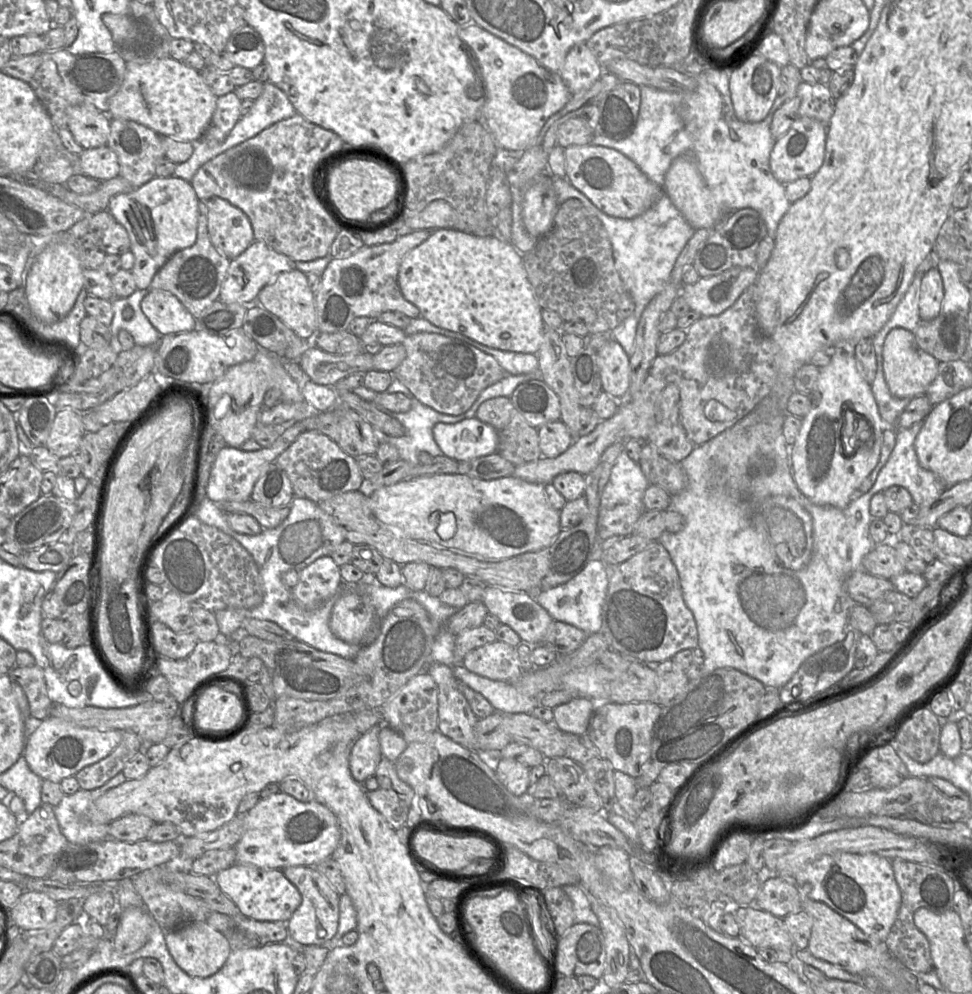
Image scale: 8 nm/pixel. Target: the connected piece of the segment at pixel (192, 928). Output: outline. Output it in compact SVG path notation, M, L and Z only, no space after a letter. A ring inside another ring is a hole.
M206 921L190 922L165 932L166 947L174 962L192 977L209 977L226 962L231 948L226 937L212 928Z

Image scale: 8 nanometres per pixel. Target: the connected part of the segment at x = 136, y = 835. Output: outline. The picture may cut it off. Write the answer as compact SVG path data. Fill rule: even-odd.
M127 814L108 825L108 837L122 842L137 842L146 839L155 822L141 814Z

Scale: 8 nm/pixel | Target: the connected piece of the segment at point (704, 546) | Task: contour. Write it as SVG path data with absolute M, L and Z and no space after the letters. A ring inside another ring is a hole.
M753 410L735 425L723 431L711 440L699 446L694 445L692 452L680 462L680 465L687 475L687 485L680 493L671 495L670 507L668 508L679 512L685 519L685 525L682 530L676 533L664 531L658 539L658 541L669 553L669 556L677 569L684 602L693 613L696 622L698 631L698 647L700 647L704 653L702 673L710 673L720 668L733 668L758 680L767 689L781 689L791 680L793 675L798 671L799 667L809 657L844 638L844 630L848 623L849 611L854 604L853 600L845 590L845 581L852 573L862 569L862 561L864 557L873 549L874 546L876 546L871 540L869 534L870 523L873 519L870 513L870 501L872 497L876 493L883 492L889 487L901 486L909 491L915 504L919 507L925 507L936 502L942 493L947 489L933 472L924 469L918 461L914 442L923 425L923 421L920 421L909 428L897 429L895 447L890 454L887 463L881 469L873 487L867 493L862 494L857 490L855 497L845 508L816 505L801 493L794 481L791 470L790 447L786 444L783 436L782 426L784 418L784 413L777 413L777 415L770 418L768 421L762 421L760 420L760 416ZM778 495L793 498L802 507L804 507L812 517L812 555L808 564L800 570L785 568L777 562L773 553L773 548L771 547L767 537L764 533L755 529L752 521L752 514L755 513L755 507L758 506L765 498Z

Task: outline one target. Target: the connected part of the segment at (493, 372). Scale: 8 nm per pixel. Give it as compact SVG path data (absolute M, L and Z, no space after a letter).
M419 332L406 336L402 345L406 357L392 374L417 400L445 414L465 413L483 390L507 375L491 355L459 339Z

